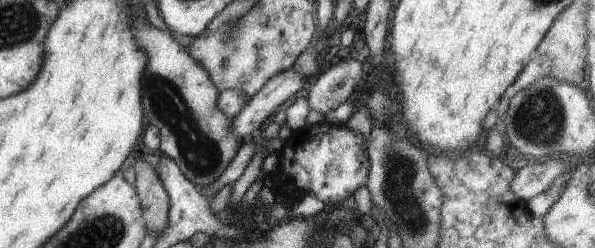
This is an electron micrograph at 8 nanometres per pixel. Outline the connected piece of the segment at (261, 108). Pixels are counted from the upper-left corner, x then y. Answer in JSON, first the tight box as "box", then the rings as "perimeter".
{"box":[232,65,310,138],"perimeter":[[[295,65],[270,78],[264,88],[244,105],[242,112],[232,118],[232,132],[238,138],[246,138],[262,130],[290,96],[307,88],[310,78],[296,69]]]}

